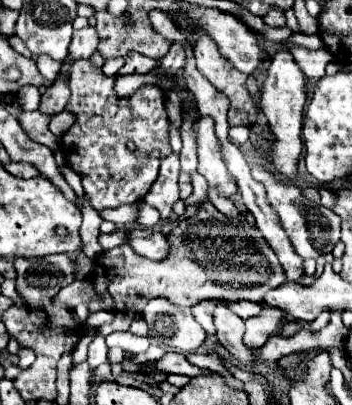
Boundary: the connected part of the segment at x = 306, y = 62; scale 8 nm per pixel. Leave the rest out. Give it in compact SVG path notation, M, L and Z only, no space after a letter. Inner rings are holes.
M287 43L287 47L291 49L297 65L301 65L301 71L305 71L305 75L309 79L309 85L315 87L317 79L325 75L325 67L333 59L333 53L329 53L329 49L325 49L325 47L321 47L317 51L297 47L297 45L291 45L291 43Z

